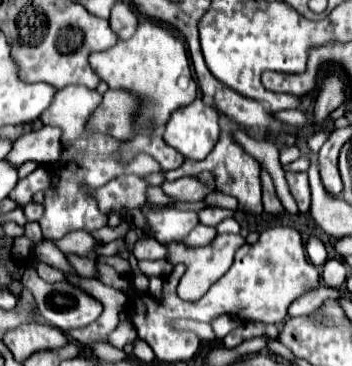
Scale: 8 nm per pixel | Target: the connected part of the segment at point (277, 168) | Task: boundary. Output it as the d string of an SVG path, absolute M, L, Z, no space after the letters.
M239 129L231 131L231 137L235 139L237 145L241 145L249 155L253 155L263 169L267 169L267 173L273 177L273 183L275 183L275 189L277 189L277 197L281 199L283 207L297 215L297 205L295 205L295 199L291 197L289 189L287 189L287 183L285 183L285 173L281 169L281 163L279 163L279 149L277 145L269 143L269 141L255 141L253 137L247 137L247 133L239 133Z

